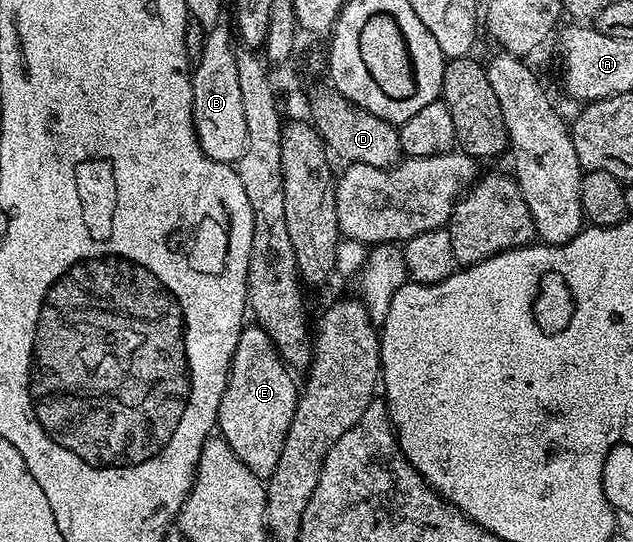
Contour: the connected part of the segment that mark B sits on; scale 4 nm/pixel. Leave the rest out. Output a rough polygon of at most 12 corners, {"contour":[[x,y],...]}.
{"contour":[[207,31],[194,64],[201,149],[234,164],[247,145],[234,34]]}

